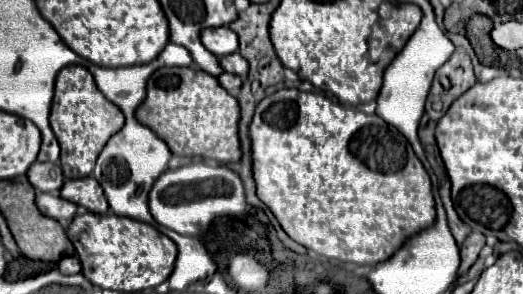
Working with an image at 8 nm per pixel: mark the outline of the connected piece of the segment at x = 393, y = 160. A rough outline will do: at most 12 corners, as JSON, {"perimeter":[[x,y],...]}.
{"perimeter":[[285,88],[257,104],[257,198],[291,240],[379,264],[435,220],[375,114]]}

